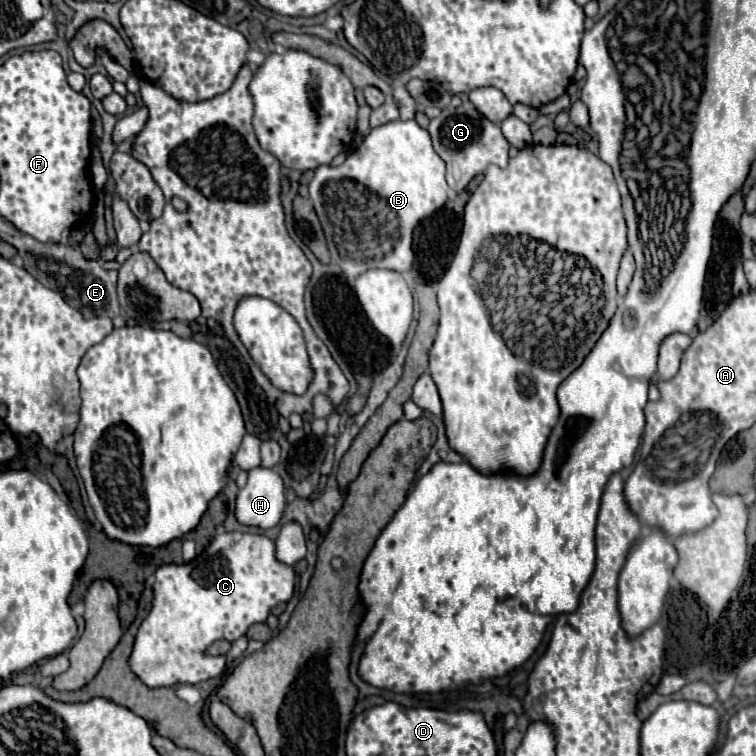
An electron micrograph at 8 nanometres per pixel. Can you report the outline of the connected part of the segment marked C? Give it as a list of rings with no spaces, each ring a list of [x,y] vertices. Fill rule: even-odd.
[[[218,532],[211,544],[199,556],[187,564],[165,564],[155,572],[153,584],[153,608],[149,616],[137,630],[133,654],[129,658],[131,670],[149,686],[175,686],[175,684],[199,684],[209,678],[217,678],[225,672],[227,658],[225,656],[209,656],[207,648],[215,640],[237,640],[245,636],[247,628],[257,622],[265,622],[271,608],[289,602],[295,592],[295,570],[277,562],[275,542],[261,534],[245,534],[245,532]]]

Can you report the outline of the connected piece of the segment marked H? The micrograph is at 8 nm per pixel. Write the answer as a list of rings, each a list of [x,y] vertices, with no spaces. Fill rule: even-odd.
[[[253,468],[243,490],[237,494],[235,516],[241,524],[273,528],[285,512],[285,484],[271,468]]]

